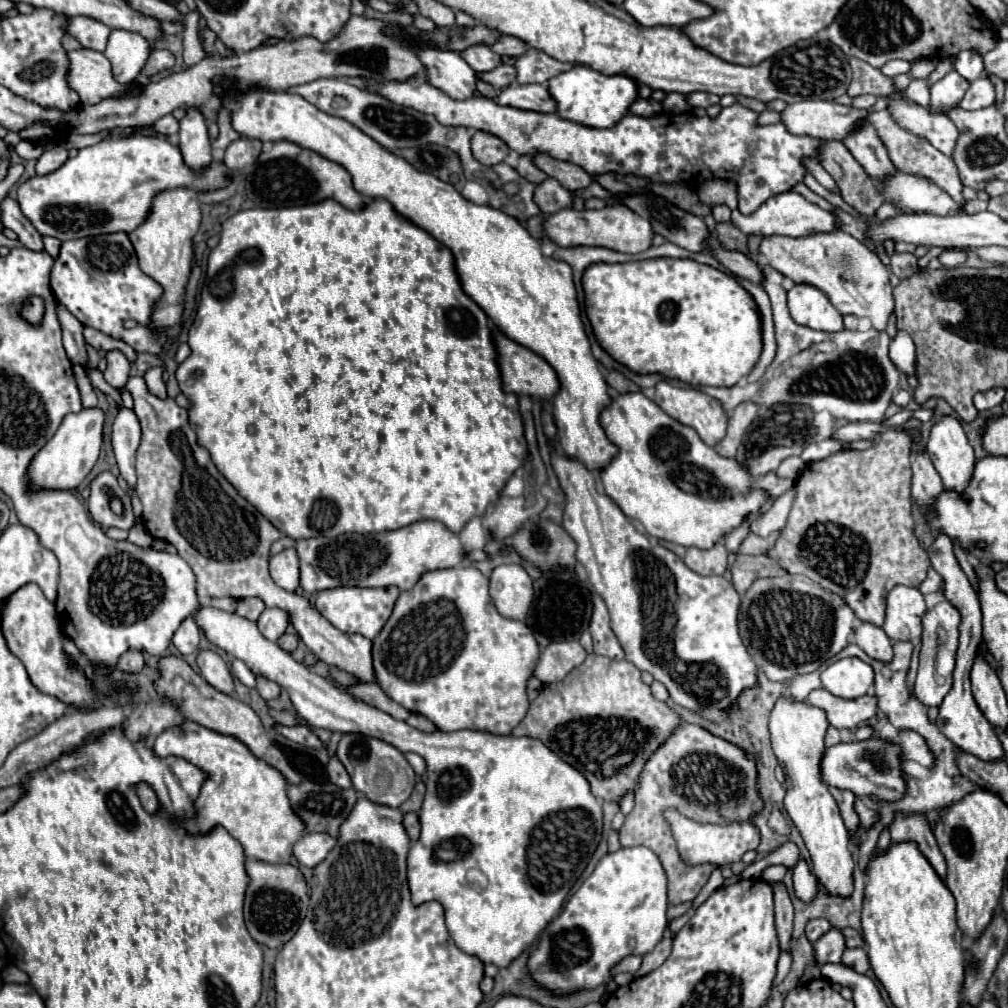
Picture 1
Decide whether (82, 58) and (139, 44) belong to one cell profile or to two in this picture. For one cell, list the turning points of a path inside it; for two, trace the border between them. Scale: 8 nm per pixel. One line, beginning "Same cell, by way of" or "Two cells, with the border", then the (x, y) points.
Two cells, with the border (103, 52), (105, 57), (111, 62), (113, 77), (119, 83), (132, 84)

